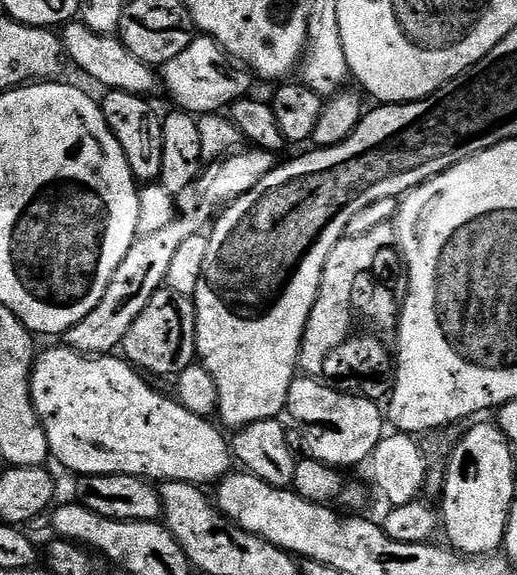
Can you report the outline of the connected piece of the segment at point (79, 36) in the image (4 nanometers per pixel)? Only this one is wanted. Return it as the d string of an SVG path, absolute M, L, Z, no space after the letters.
M72 21L62 28L61 38L63 41L63 50L66 58L71 59L92 79L95 83L100 83L103 89L107 91L124 91L130 95L150 96L150 91L157 87L156 68L150 67L145 61L137 61L129 49L115 35L97 35L93 33L84 23Z

